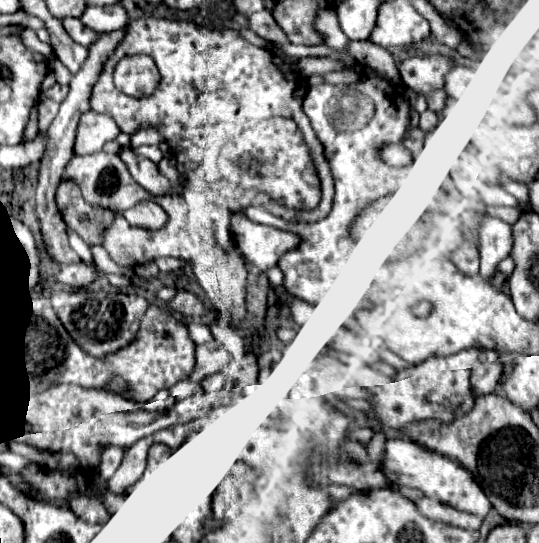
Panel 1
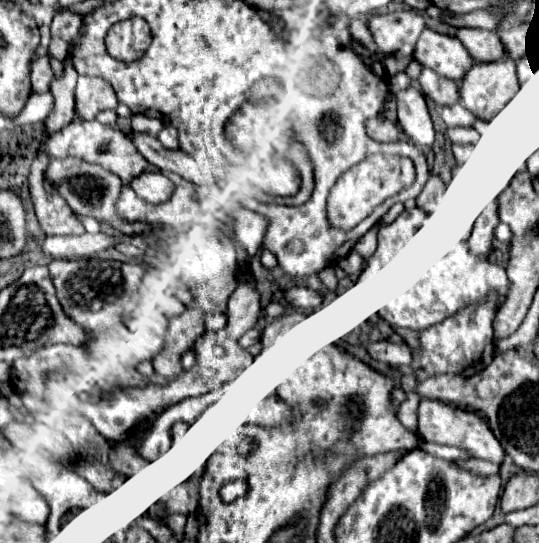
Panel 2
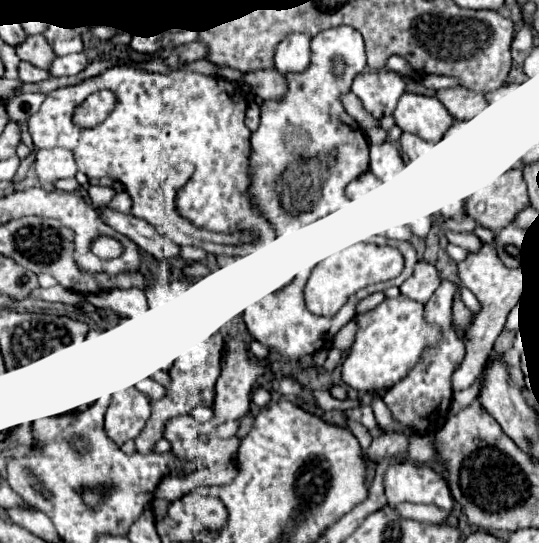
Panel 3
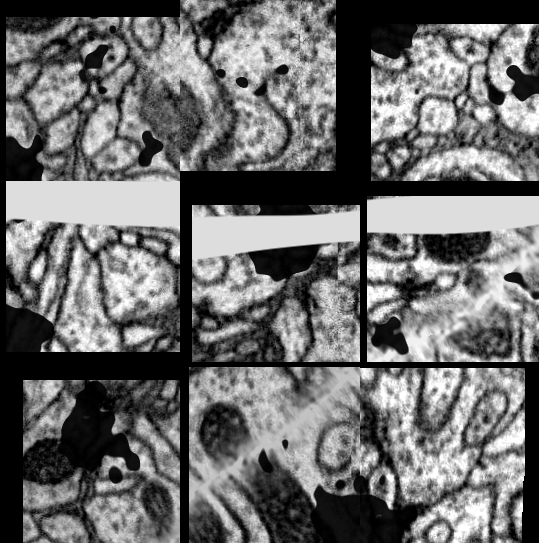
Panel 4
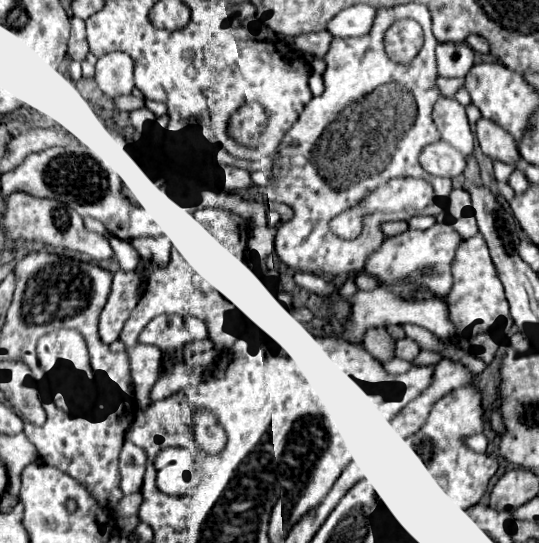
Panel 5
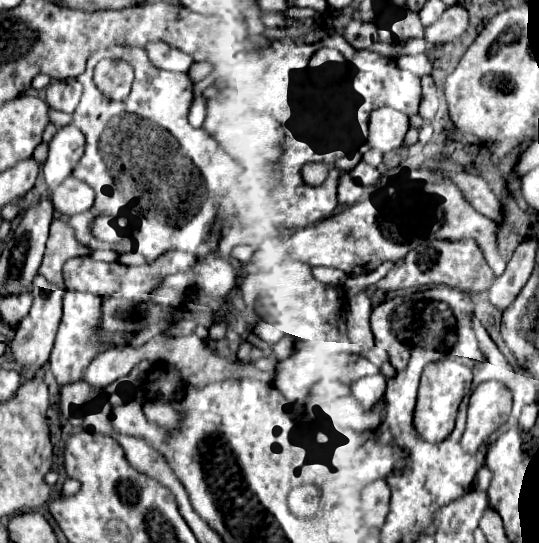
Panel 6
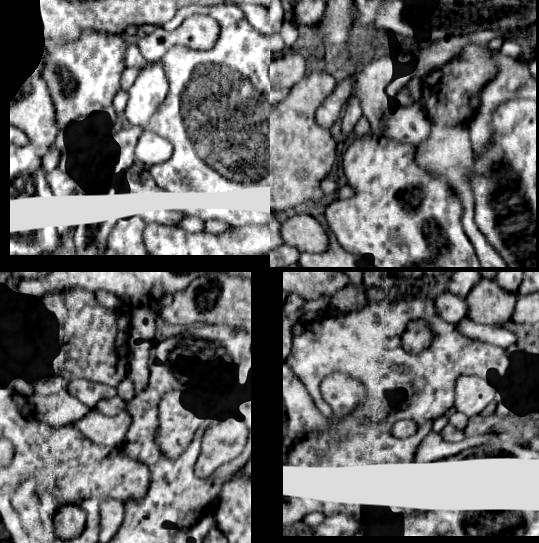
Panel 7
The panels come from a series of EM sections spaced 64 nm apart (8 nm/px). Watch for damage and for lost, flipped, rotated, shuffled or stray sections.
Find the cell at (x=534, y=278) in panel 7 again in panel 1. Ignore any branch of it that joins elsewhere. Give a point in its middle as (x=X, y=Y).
(x=79, y=33)

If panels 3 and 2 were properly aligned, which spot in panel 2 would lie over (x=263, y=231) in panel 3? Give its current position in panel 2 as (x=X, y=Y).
(x=295, y=178)

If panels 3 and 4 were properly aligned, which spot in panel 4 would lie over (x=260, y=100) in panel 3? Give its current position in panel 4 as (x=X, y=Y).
(x=196, y=27)

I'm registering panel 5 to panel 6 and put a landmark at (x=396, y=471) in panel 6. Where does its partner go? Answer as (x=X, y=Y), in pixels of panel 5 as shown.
(x=111, y=440)

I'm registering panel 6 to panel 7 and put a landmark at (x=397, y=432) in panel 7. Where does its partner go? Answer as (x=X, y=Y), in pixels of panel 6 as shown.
(x=312, y=174)

